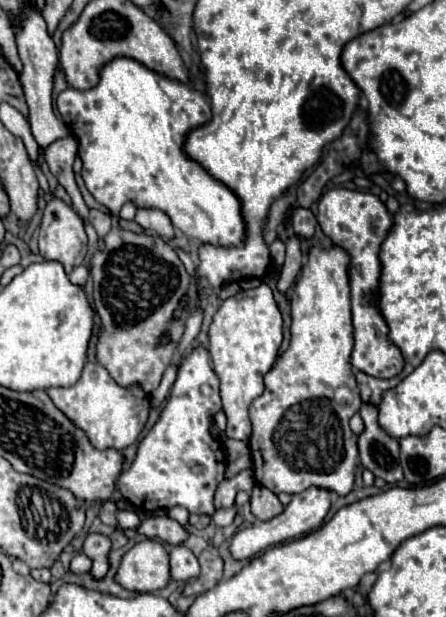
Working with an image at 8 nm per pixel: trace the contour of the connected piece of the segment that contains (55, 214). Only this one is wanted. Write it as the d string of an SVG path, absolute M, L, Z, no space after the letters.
M53 198L45 206L39 228L39 254L45 260L61 262L67 274L85 262L87 234L83 222L73 208L59 198Z

